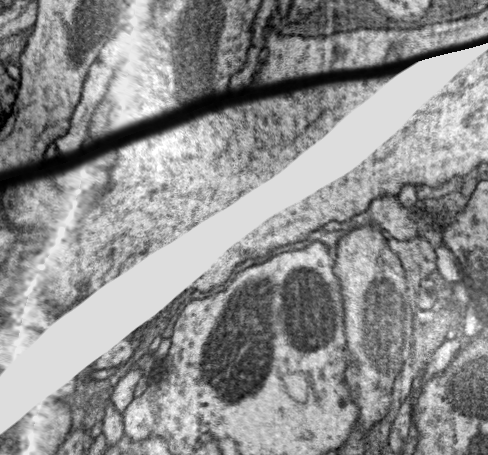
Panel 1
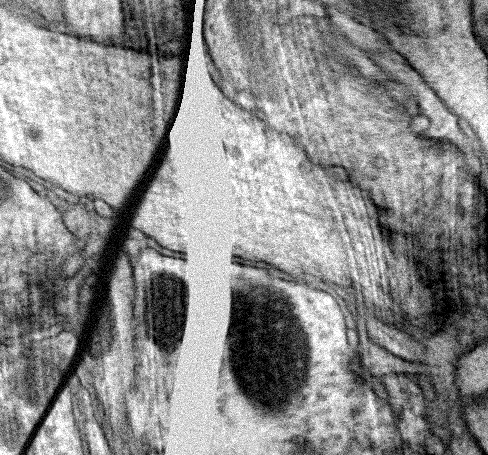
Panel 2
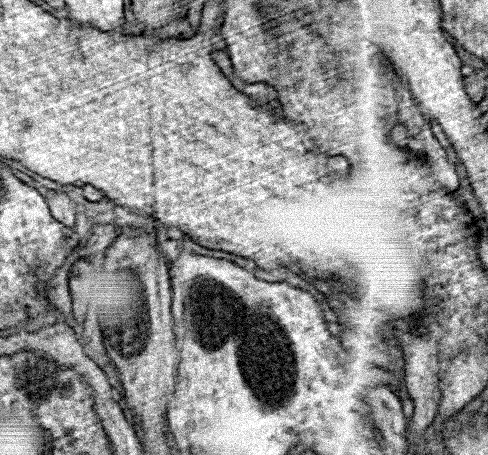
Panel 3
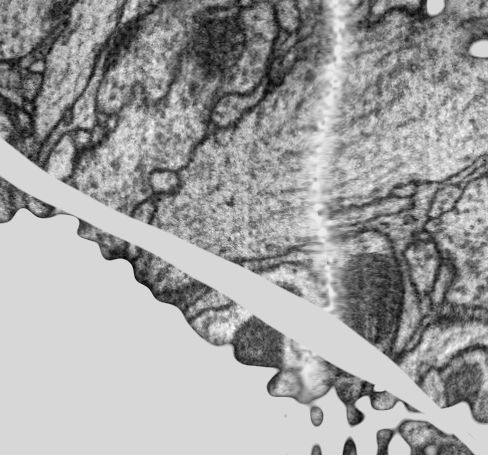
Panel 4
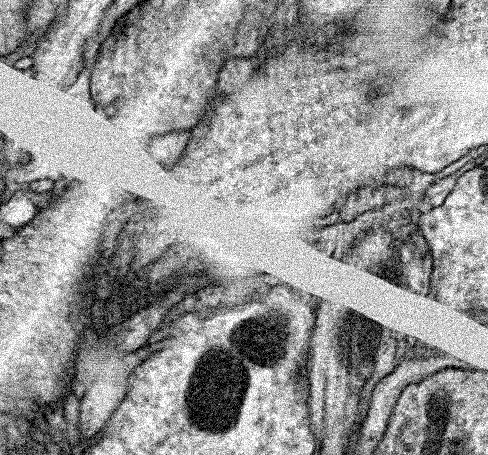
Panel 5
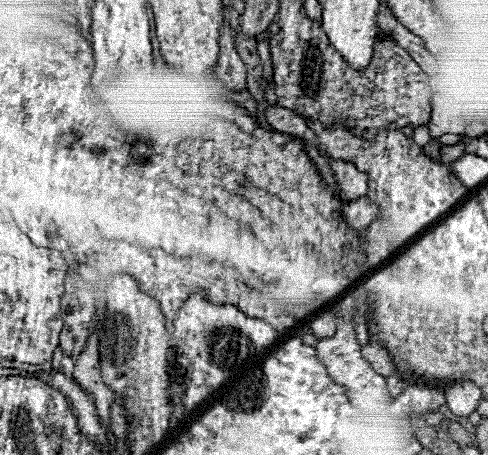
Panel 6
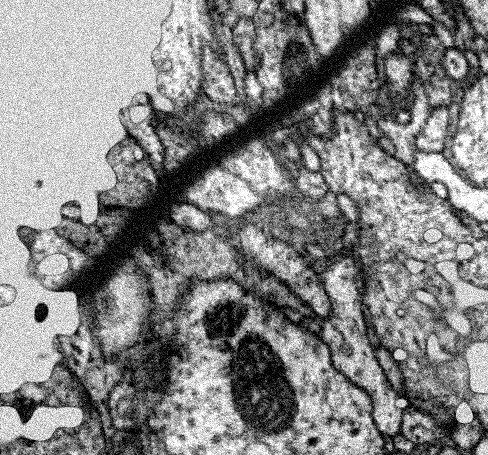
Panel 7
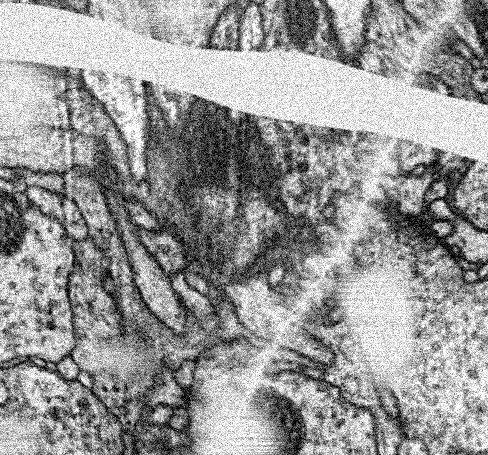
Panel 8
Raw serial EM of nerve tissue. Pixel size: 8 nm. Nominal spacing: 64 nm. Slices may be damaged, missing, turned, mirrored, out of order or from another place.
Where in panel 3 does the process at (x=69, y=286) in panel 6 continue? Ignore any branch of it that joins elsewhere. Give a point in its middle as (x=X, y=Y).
(x=81, y=274)

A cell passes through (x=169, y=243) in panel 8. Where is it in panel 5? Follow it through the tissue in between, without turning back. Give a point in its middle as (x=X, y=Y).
(x=370, y=198)

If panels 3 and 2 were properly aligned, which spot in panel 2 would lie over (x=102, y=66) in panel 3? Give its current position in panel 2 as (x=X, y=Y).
(x=104, y=82)

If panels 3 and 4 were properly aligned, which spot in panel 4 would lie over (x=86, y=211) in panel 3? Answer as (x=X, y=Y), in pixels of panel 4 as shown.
(x=415, y=205)

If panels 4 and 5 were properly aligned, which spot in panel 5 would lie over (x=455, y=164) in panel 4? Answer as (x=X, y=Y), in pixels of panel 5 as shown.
(x=452, y=155)

